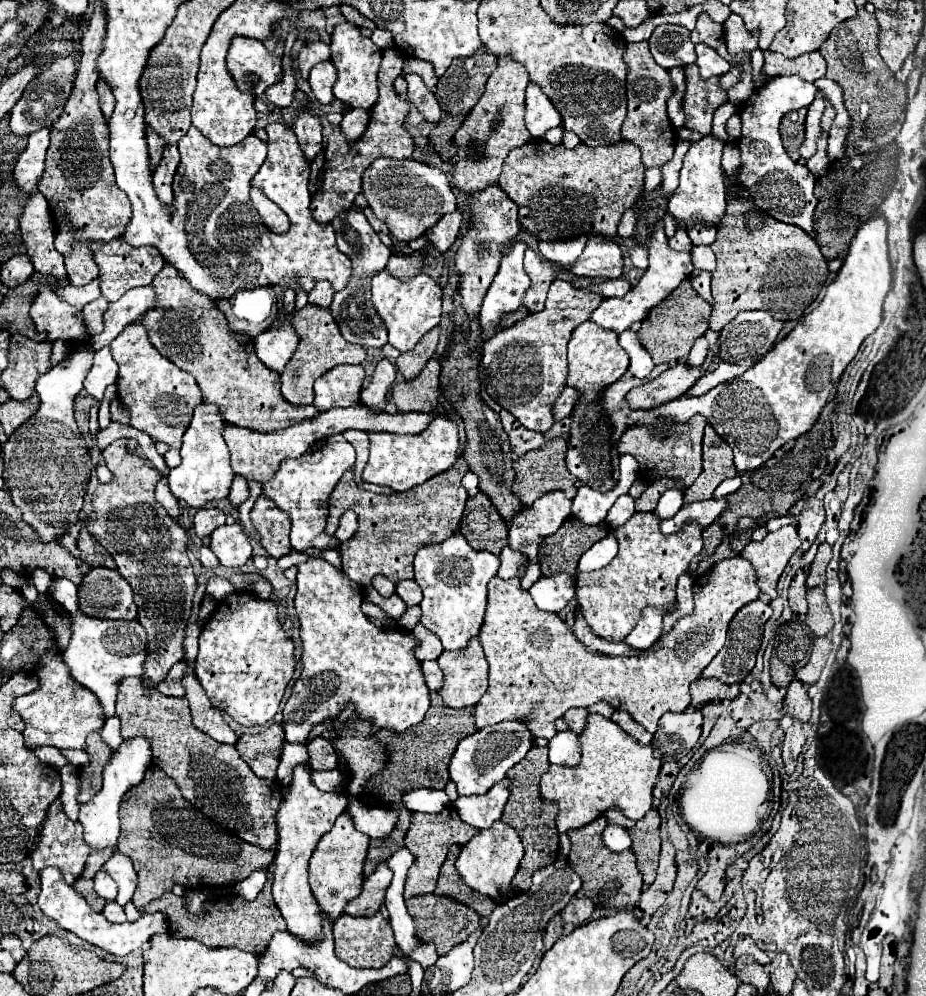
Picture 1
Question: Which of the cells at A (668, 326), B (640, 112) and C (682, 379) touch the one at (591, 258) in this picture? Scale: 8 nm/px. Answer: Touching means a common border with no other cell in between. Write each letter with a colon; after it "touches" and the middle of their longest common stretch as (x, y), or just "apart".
A: apart
B: apart
C: apart

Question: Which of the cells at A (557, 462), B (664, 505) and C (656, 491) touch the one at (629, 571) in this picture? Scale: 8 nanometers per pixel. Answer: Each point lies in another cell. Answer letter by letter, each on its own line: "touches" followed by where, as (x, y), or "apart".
A: apart
B: touches (657, 515)
C: touches (645, 511)

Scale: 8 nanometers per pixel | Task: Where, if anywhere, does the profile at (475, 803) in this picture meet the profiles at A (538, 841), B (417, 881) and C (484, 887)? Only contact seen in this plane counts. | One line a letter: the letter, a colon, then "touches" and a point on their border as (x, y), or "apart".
A: touches (508, 796)
B: touches (461, 818)
C: touches (491, 826)

